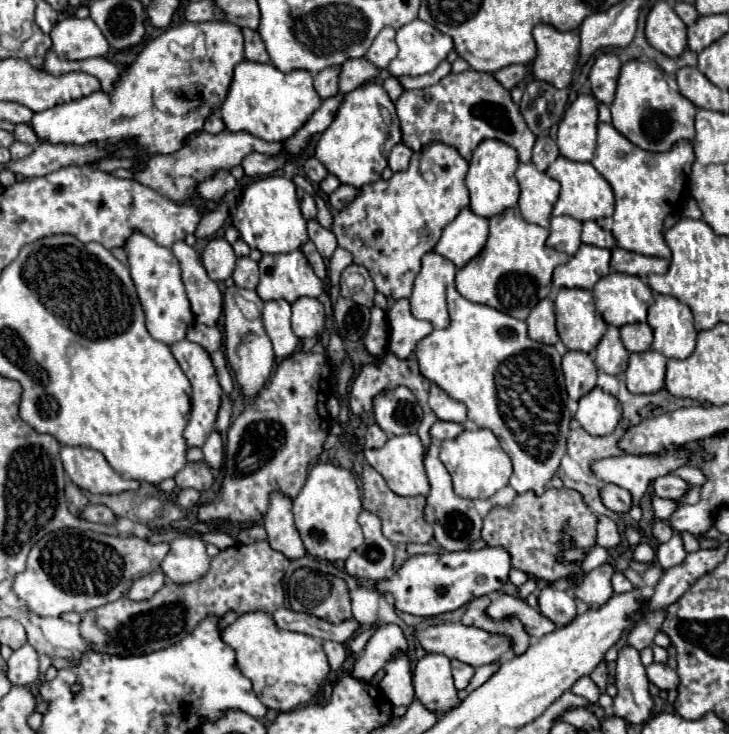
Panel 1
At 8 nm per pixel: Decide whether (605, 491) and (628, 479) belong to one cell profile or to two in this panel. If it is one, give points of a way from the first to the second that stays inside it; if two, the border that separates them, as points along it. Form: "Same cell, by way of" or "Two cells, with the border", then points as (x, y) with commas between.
Two cells, with the border (603, 483), (617, 484), (618, 486), (620, 486), (620, 488), (624, 488), (625, 491), (630, 492), (630, 494), (632, 495), (633, 503), (628, 513)

